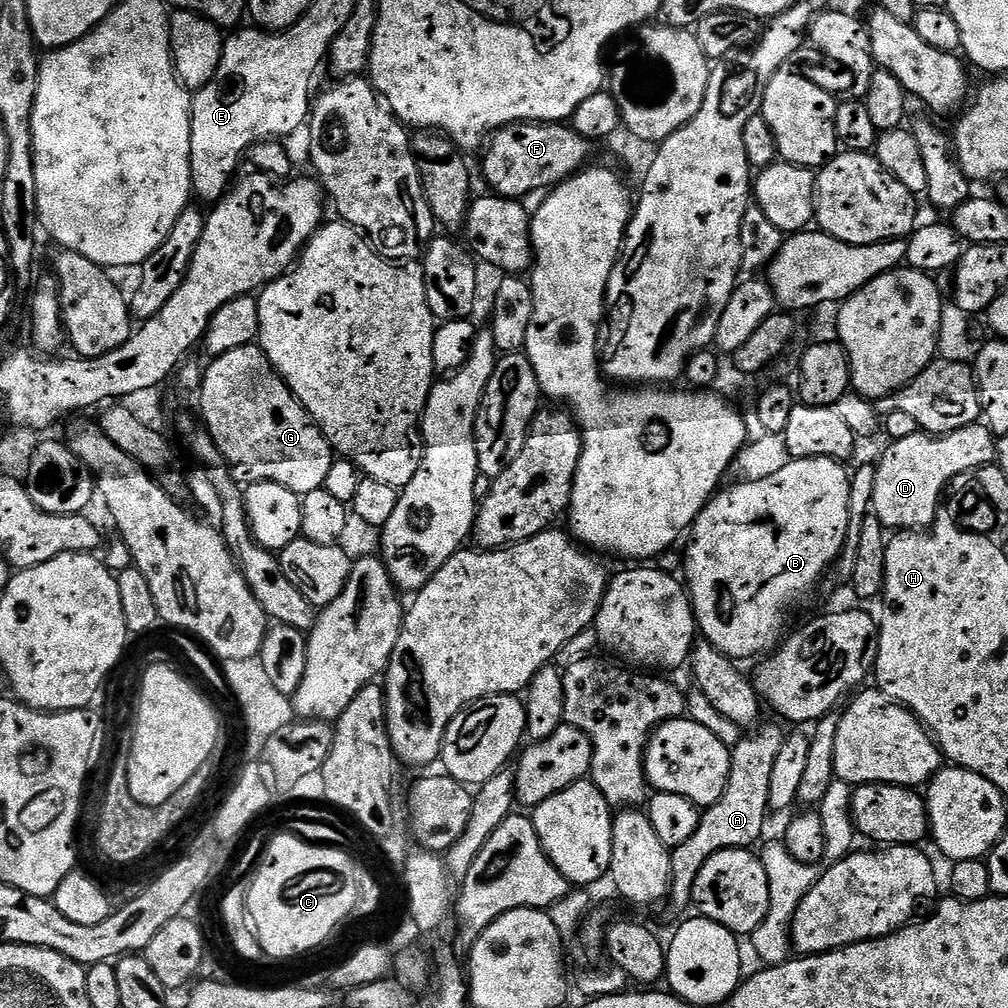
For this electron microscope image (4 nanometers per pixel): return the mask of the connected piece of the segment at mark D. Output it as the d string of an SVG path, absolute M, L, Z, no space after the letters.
M984 422L959 428L945 436L934 436L931 432L917 430L910 434L910 438L891 441L884 457L876 464L871 511L888 530L931 528L942 504L940 495L957 478L975 473L977 468L995 465L997 443L997 433Z

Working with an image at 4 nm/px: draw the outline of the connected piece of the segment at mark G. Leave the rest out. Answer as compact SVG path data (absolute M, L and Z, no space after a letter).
M247 344L238 350L230 350L230 354L215 357L211 363L208 369L203 369L198 389L199 415L202 417L203 427L214 438L221 456L230 468L232 464L231 479L236 482L244 480L245 485L274 482L298 494L323 488L326 474L330 474L334 459L333 450L328 445L328 439L320 433L320 428L308 415L308 411L296 401L288 385L272 369L272 364L263 350L256 344Z

